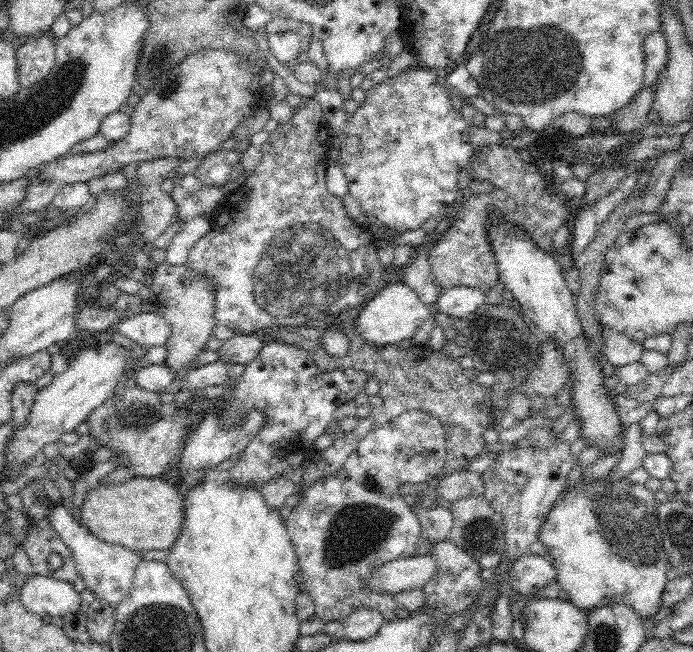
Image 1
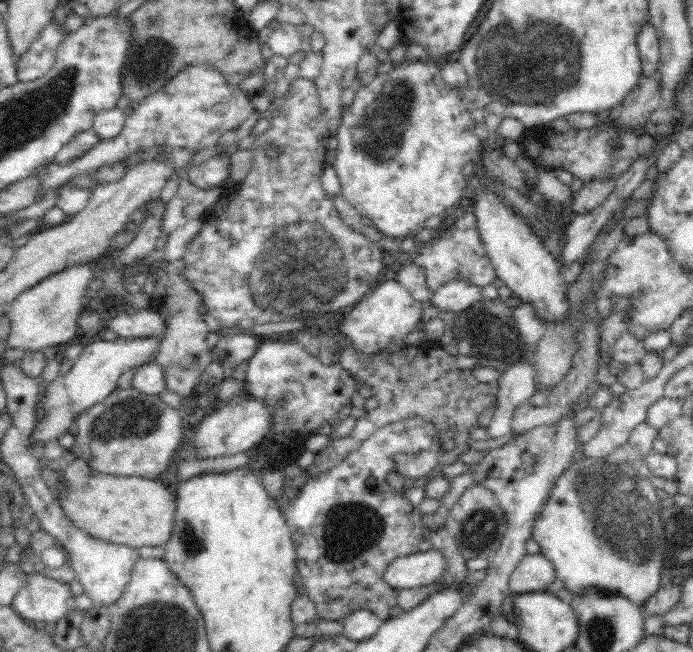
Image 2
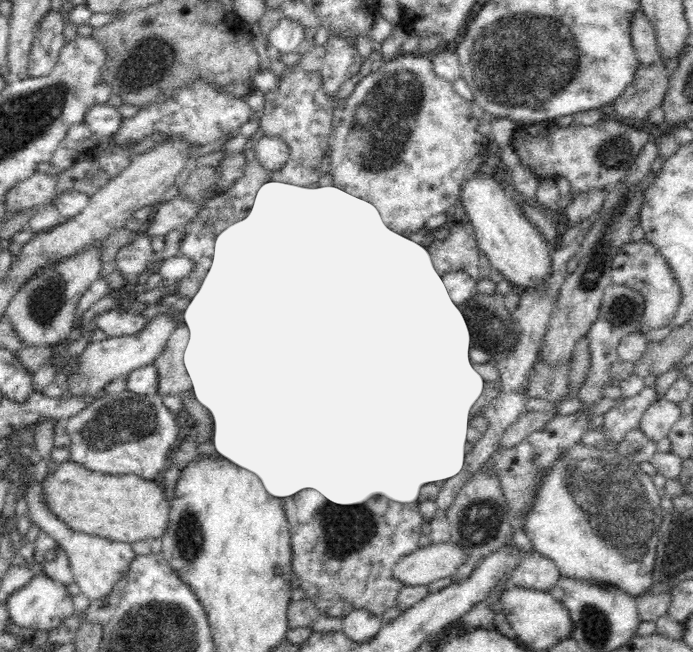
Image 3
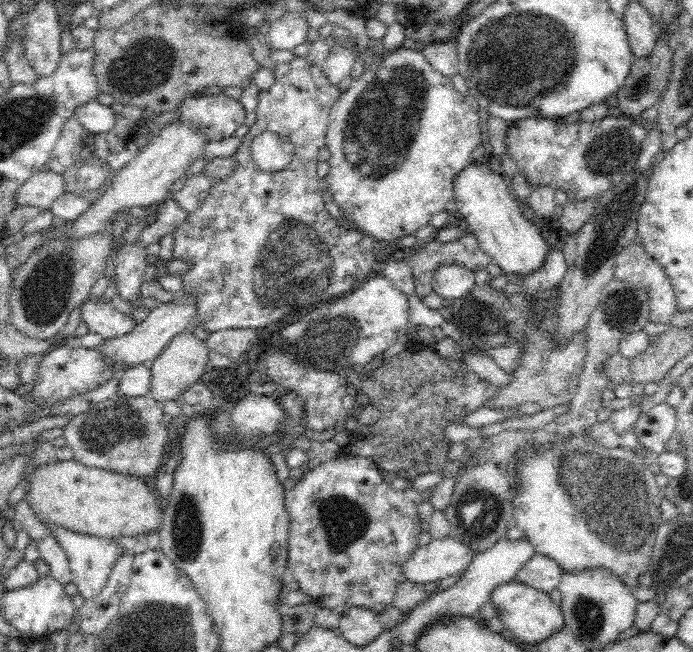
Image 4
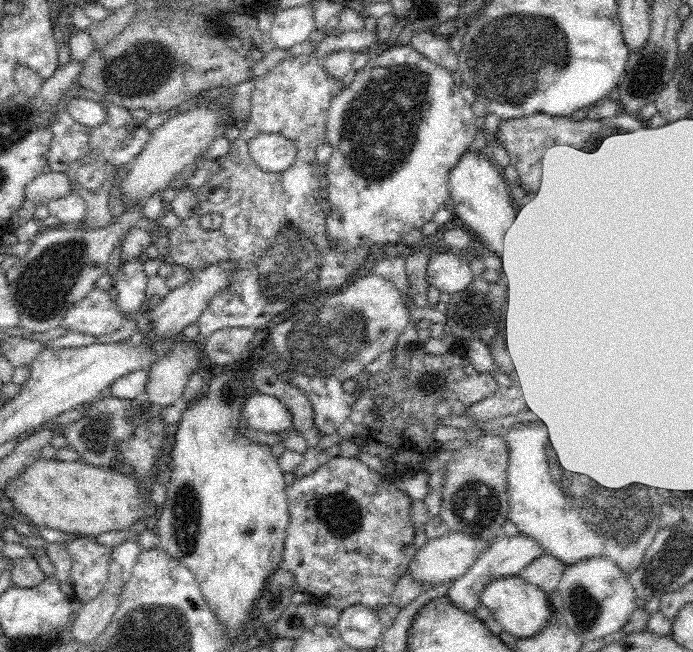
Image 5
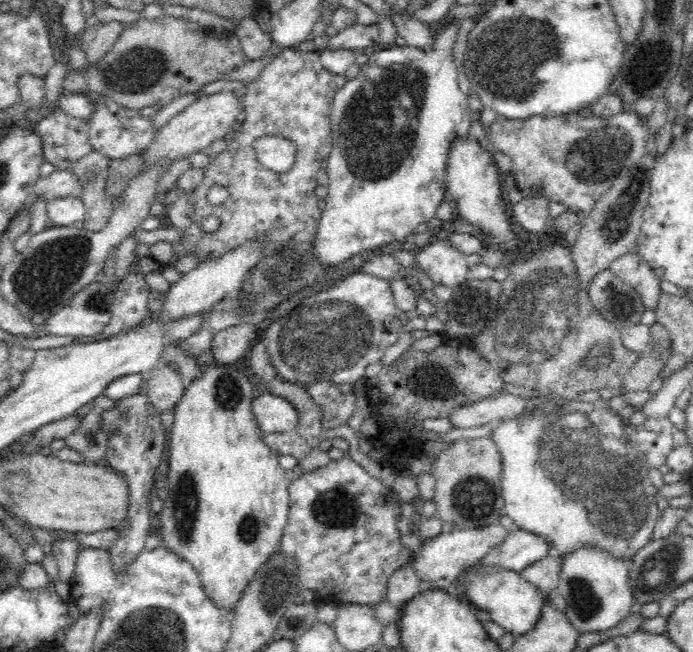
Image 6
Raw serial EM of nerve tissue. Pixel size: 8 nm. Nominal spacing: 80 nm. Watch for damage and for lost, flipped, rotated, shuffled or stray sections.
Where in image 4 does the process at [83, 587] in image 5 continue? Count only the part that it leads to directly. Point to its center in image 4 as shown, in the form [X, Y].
[91, 558]

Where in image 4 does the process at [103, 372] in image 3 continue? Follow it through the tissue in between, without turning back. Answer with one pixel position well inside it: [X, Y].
[142, 346]

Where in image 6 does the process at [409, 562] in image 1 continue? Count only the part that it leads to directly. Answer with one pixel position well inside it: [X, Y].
[448, 555]

